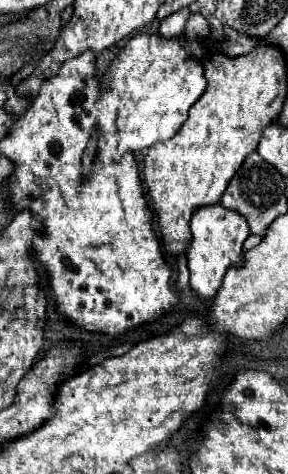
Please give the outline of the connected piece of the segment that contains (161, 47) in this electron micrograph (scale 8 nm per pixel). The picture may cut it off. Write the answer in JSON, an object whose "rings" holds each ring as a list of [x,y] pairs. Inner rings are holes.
{"rings":[[[142,32],[128,40],[116,60],[104,74],[106,82],[120,88],[122,104],[118,108],[116,126],[122,134],[118,152],[140,152],[154,142],[172,138],[188,118],[190,106],[204,94],[204,68],[196,56],[188,54],[182,36],[162,38],[160,34]]]}

